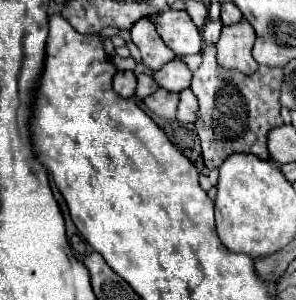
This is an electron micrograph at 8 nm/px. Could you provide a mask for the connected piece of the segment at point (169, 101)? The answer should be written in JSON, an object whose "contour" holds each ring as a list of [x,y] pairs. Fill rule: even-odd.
{"contour":[[[158,89],[152,95],[148,95],[148,99],[144,99],[144,105],[162,119],[174,119],[178,107],[178,95],[166,89]]]}

